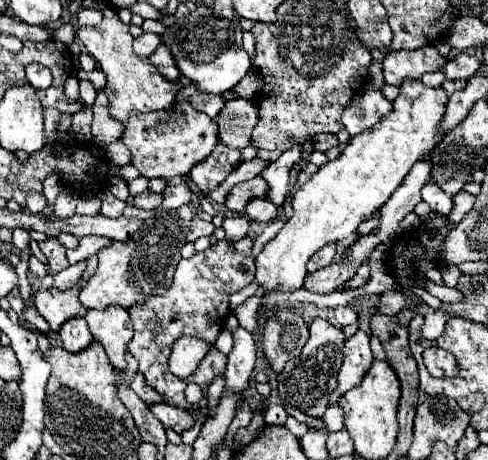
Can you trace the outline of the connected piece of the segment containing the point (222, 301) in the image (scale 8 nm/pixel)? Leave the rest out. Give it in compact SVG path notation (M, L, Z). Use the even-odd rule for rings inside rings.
M243 237L235 243L219 241L209 249L205 249L203 253L195 253L189 259L181 259L173 275L173 285L167 289L163 297L151 297L149 301L133 305L133 309L129 309L131 323L135 327L129 351L139 361L139 371L145 375L147 383L163 395L163 401L169 401L171 405L177 405L187 411L197 411L207 407L207 387L219 373L225 371L227 357L221 351L217 351L217 347L211 347L209 353L199 363L197 371L187 379L175 377L167 369L167 359L171 355L171 345L183 335L197 337L201 341L207 341L209 345L215 345L217 335L227 321L225 317L229 313L229 297L235 291L247 287L255 277L255 261L251 255L251 247L253 239L249 237ZM187 383L197 383L203 391L203 399L195 405L187 403L183 395Z

